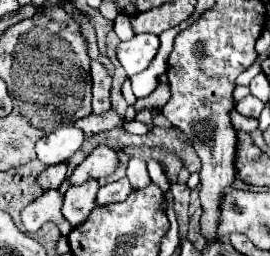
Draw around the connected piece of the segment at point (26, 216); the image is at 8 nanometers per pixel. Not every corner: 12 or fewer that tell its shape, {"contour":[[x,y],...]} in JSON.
{"contour":[[58,190],[44,192],[20,212],[28,232],[54,222],[66,238],[72,230],[64,220]]}

